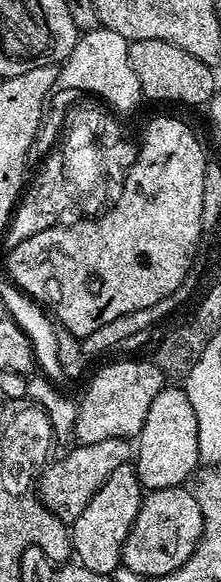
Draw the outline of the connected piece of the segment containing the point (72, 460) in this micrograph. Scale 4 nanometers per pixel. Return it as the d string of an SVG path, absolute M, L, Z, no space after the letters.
M125 436L120 438L104 438L104 442L92 442L91 444L78 444L67 454L63 460L47 463L38 477L36 485L37 495L46 507L56 518L72 522L80 518L80 510L88 506L92 494L104 486L108 474L116 470L118 466L131 463L132 444Z

